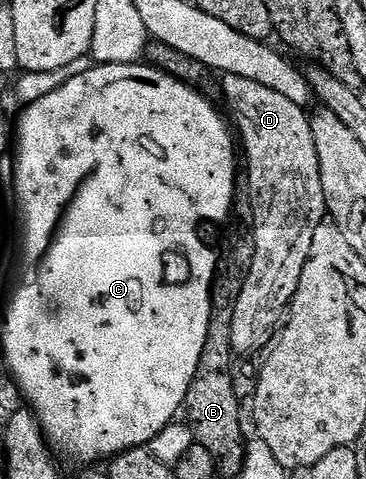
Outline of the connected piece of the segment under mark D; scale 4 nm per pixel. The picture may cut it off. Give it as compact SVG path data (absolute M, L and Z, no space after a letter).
M227 75L223 81L224 93L236 108L235 128L238 133L240 128L242 149L248 152L248 165L252 168L248 173L253 213L250 232L256 242L244 290L238 295L238 307L234 307L230 343L233 354L252 355L255 349L273 340L292 304L298 279L302 279L302 267L306 267L310 255L314 231L326 220L326 199L309 114L290 103L286 95L262 87L262 83L250 83L250 79L238 75Z

